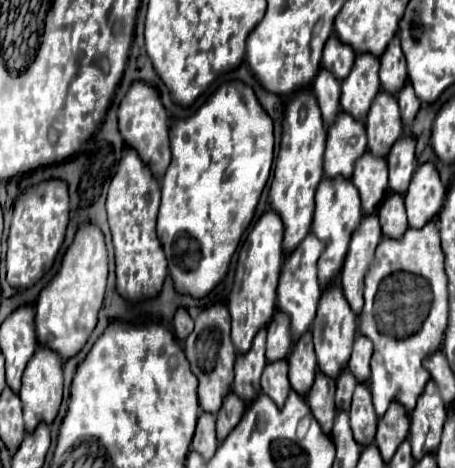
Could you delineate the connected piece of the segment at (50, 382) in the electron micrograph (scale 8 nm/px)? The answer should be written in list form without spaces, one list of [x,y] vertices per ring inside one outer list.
[[[37,348],[23,372],[23,386],[19,390],[19,398],[23,402],[25,430],[27,432],[35,430],[35,426],[43,420],[47,424],[51,424],[53,418],[57,416],[61,396],[63,396],[63,360],[59,360],[59,356],[55,356],[55,352],[47,352],[47,348]]]

